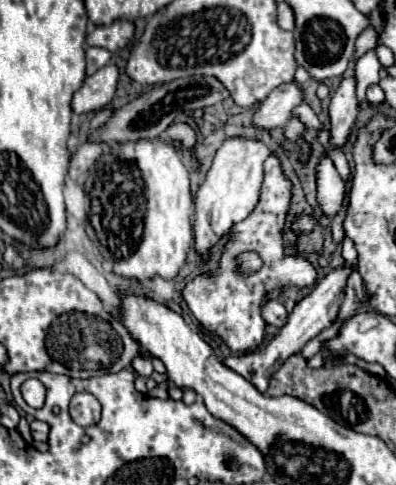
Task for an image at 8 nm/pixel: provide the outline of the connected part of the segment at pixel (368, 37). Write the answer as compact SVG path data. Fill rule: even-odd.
M365 29L359 37L357 37L357 43L355 43L355 57L359 59L359 57L363 57L367 51L371 51L371 49L375 49L375 45L377 45L377 33L375 33L375 29Z

